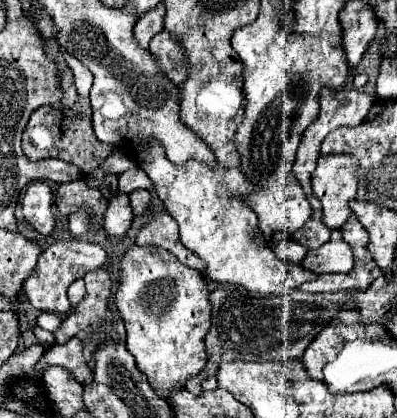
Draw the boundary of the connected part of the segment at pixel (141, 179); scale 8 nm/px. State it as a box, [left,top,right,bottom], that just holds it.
[118,167,154,195]

